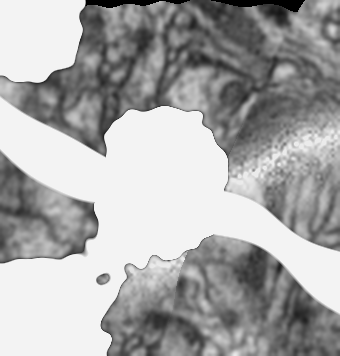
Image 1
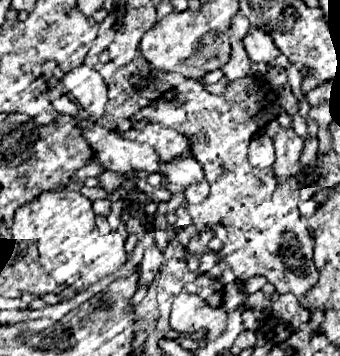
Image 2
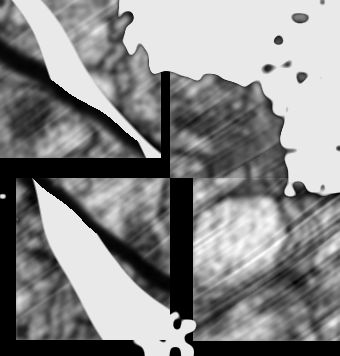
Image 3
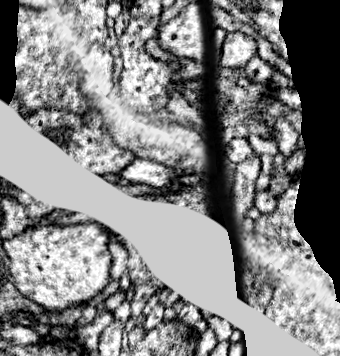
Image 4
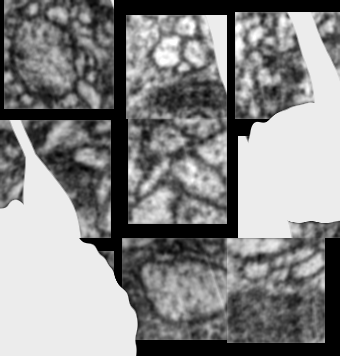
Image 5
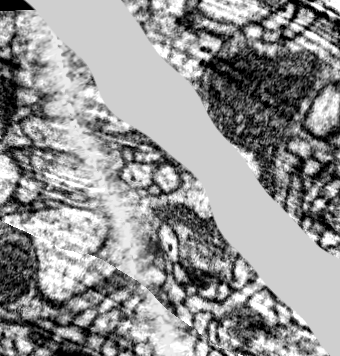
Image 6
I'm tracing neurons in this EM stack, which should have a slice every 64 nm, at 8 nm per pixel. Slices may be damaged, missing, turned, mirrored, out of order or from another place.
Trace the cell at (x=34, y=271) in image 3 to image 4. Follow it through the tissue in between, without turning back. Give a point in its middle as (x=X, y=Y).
(x=178, y=344)

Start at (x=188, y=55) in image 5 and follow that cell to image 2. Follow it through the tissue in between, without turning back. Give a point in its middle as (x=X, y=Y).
(x=196, y=194)

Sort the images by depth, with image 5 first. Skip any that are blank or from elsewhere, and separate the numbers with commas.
5, 6, 1, 4, 3, 2

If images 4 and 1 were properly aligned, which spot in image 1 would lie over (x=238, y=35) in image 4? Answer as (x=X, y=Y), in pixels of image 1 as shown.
(x=286, y=62)

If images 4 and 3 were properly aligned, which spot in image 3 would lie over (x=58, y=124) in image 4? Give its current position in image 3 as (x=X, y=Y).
(x=35, y=102)

